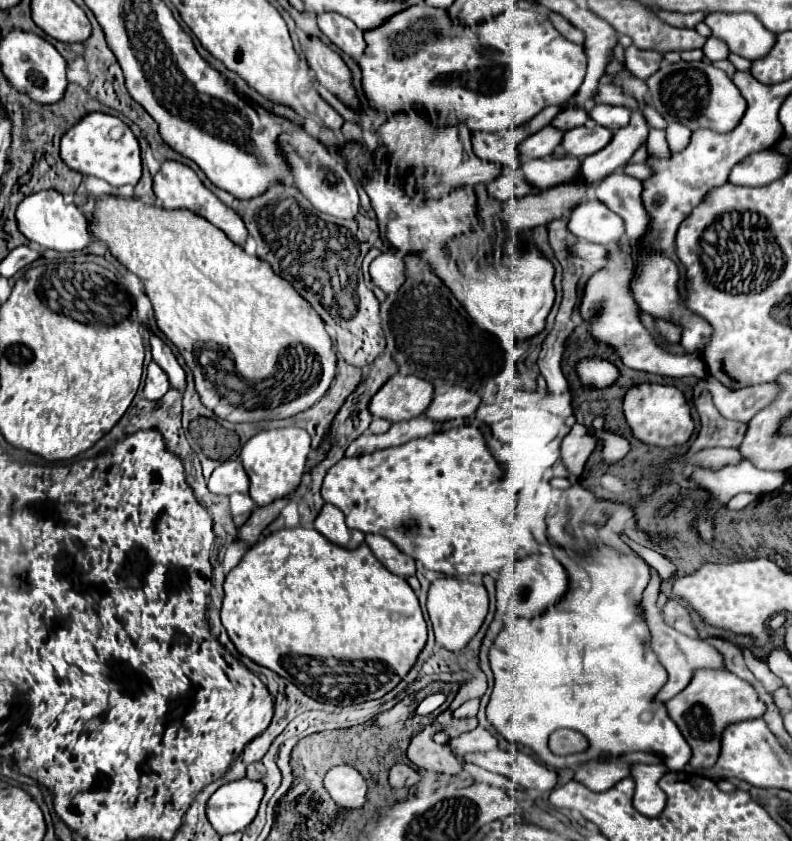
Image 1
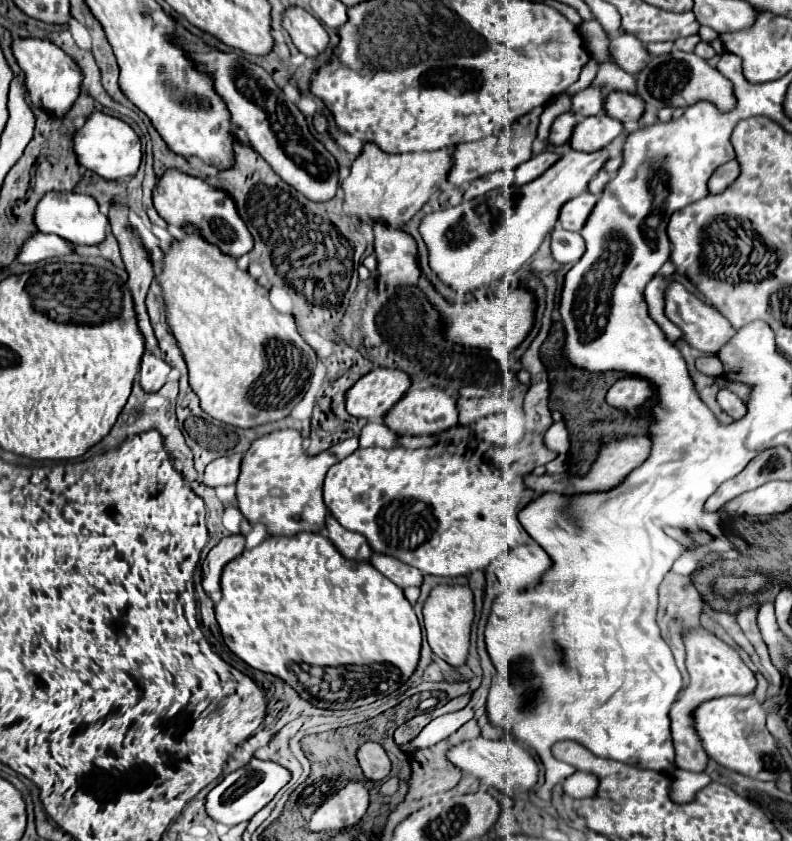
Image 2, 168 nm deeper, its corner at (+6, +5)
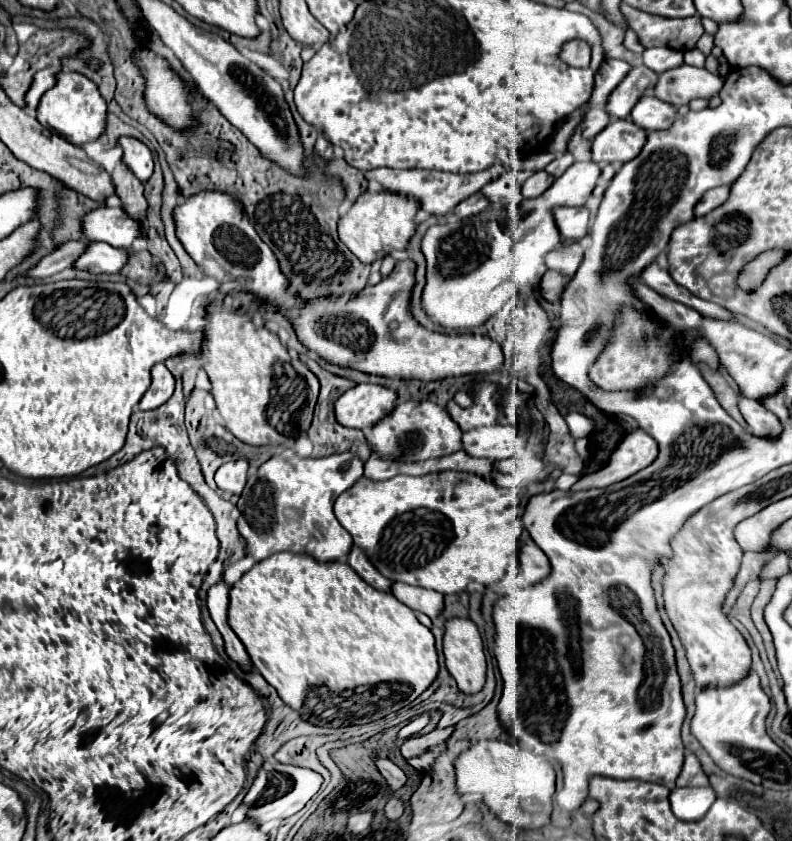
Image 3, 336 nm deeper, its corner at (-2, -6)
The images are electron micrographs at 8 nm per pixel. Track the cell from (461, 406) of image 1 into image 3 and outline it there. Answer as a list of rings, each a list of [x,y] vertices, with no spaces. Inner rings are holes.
[[[405,401],[397,403],[395,409],[383,417],[383,421],[371,427],[367,433],[367,445],[371,447],[371,453],[379,453],[379,457],[391,457],[393,461],[427,461],[459,451],[461,429],[437,403]]]

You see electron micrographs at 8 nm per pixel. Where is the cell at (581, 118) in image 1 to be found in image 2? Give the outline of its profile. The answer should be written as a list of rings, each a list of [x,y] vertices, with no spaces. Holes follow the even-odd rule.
[[[585,88],[581,92],[577,92],[571,100],[571,110],[575,110],[577,118],[585,118],[585,116],[595,116],[603,110],[603,98],[605,98],[605,90],[599,88]]]

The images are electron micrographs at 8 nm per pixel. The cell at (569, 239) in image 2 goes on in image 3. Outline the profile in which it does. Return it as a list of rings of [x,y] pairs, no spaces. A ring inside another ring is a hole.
[[[575,243],[575,245],[571,245],[571,247],[567,247],[567,249],[561,249],[561,247],[557,247],[557,249],[553,249],[547,257],[545,257],[545,265],[551,269],[557,269],[557,271],[561,271],[561,273],[565,273],[567,277],[571,275],[575,275],[575,271],[577,271],[577,267],[581,265],[581,261],[583,261],[583,247],[579,245],[579,243]]]

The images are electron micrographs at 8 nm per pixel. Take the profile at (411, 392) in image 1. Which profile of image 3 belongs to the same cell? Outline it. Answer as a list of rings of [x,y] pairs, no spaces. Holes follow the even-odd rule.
[[[355,385],[335,401],[335,417],[343,427],[369,429],[395,407],[397,393],[381,385]]]

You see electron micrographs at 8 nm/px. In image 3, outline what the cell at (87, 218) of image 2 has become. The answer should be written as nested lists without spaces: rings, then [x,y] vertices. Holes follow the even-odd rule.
[[[105,205],[83,217],[83,235],[89,241],[105,241],[115,247],[129,249],[133,239],[143,235],[143,223],[125,213],[121,205]]]

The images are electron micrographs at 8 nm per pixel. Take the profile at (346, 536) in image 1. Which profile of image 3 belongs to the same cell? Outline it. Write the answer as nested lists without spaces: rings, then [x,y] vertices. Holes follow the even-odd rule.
[[[353,547],[349,557],[347,557],[347,563],[353,567],[353,571],[365,581],[369,583],[373,589],[377,591],[383,591],[383,593],[391,593],[391,585],[393,581],[389,581],[387,577],[383,577],[373,565],[371,561],[367,559],[367,555],[359,549],[359,547]]]

